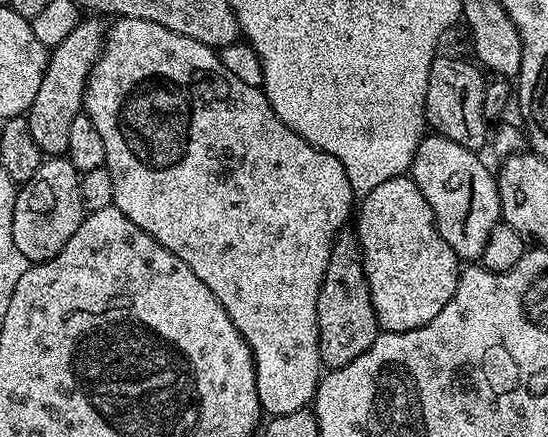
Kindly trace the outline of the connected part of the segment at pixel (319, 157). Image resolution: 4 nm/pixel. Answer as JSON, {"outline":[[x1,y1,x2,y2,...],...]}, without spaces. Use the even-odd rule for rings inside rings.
{"outline":[[124,16,116,19,114,23,115,25,112,28,108,27,106,29,103,55,91,67,91,73,87,79,87,91,83,93,85,115,93,122,93,126,97,126,97,134,101,134,101,142,105,142,105,167,109,170,109,178,113,178,113,198,115,199,113,206,117,210,121,210,121,214,125,214,125,218,129,218,129,222,141,226,141,230,145,230,145,234,149,234,157,242,161,242,161,246,165,246,165,250,177,254,177,258,181,258,181,262,185,262,185,266,189,266,189,270,193,270,193,274,197,274,197,278,201,278,201,282,205,282,205,286,209,286,209,290,213,290,217,302,221,302,221,306,225,306,233,326,237,326,237,330,245,338,247,345,251,347,251,357,255,363,257,398,259,399,260,409,268,417,272,417,293,414,297,410,307,408,315,399,315,392,319,389,319,381,321,379,319,327,317,326,317,294,321,290,321,282,325,278,325,266,329,266,329,254,335,244,335,238,340,232,344,231,346,224,343,223,350,216,352,219,353,216,353,204,351,208,353,193,349,186,349,178,345,174,345,166,341,166,341,162,337,162,337,158,333,158,333,154,325,154,321,149,314,148,309,142,305,142,305,138,301,138,301,134,289,130,289,126,285,126,285,122,281,122,281,118,277,118,277,114,270,102,267,101,267,95,263,93,263,89,249,86,245,82,241,82,241,78,237,78,237,74,232,74,230,70,225,70,220,53,216,49,205,46,193,38,185,38,185,34,177,34,173,30,165,30,165,26,157,26,157,22,145,22,141,18]]}

